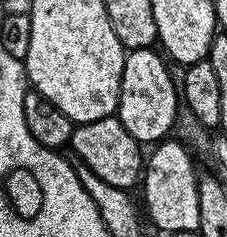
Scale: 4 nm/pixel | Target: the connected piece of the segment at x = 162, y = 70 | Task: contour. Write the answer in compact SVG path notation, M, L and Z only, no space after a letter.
M154 48L149 50L131 50L126 55L116 117L120 120L120 124L124 124L124 128L128 128L130 135L139 144L147 144L146 142L150 142L149 144L157 144L163 141L169 135L166 133L173 128L174 121L178 118L178 106L180 110L180 90L176 85L175 75L174 78L170 75L169 68L171 69L167 59Z

